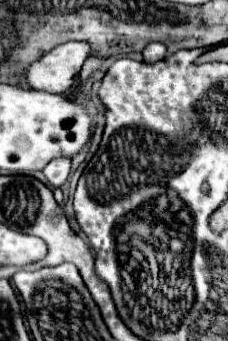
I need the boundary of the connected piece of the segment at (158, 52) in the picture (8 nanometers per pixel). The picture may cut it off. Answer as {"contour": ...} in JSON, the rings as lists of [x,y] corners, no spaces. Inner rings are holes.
{"contour":[[[151,42],[151,44],[143,50],[143,62],[147,62],[147,64],[159,62],[159,60],[165,58],[165,52],[167,52],[167,48],[165,48],[161,42]]]}

